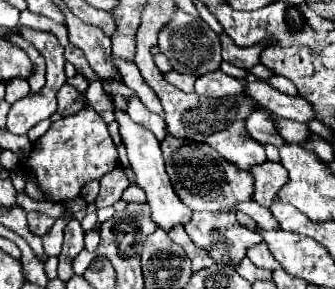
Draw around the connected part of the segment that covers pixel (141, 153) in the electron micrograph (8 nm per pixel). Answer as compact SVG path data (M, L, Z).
M115 108L115 122L119 124L119 134L121 134L123 144L127 148L127 156L129 156L131 170L135 172L135 180L145 190L145 194L147 194L147 202L151 206L151 218L163 230L169 230L175 224L185 224L191 218L193 212L179 200L179 196L175 196L175 190L171 188L169 176L165 172L163 156L161 156L161 146L159 146L159 140L155 140L155 134L147 132L147 128L139 128L139 124L135 124L127 116L127 112L117 110L117 108Z

